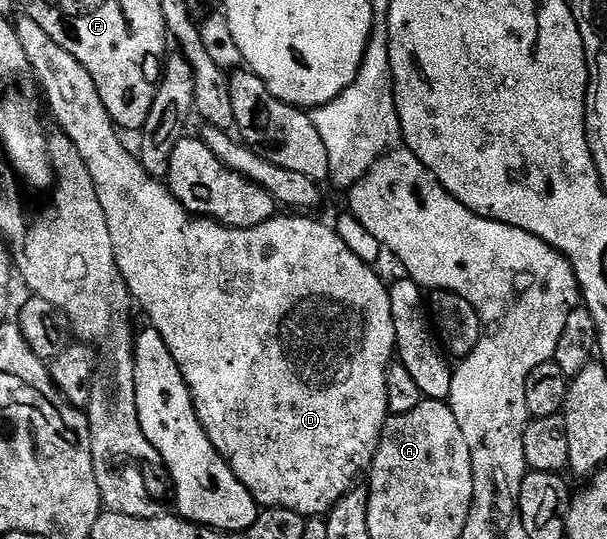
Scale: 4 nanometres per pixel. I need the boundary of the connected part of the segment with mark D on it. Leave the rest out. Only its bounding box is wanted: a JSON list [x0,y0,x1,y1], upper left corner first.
[16,16,396,516]

